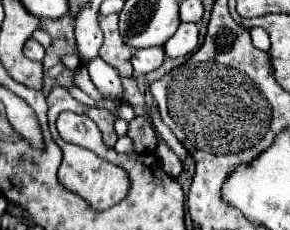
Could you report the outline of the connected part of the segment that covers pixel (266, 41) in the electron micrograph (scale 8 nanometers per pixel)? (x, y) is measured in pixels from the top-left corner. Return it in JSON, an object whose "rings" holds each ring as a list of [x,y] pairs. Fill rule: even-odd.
{"rings":[[[258,27],[251,28],[250,31],[251,39],[253,41],[253,45],[265,52],[268,52],[270,49],[270,39],[268,33]]]}

